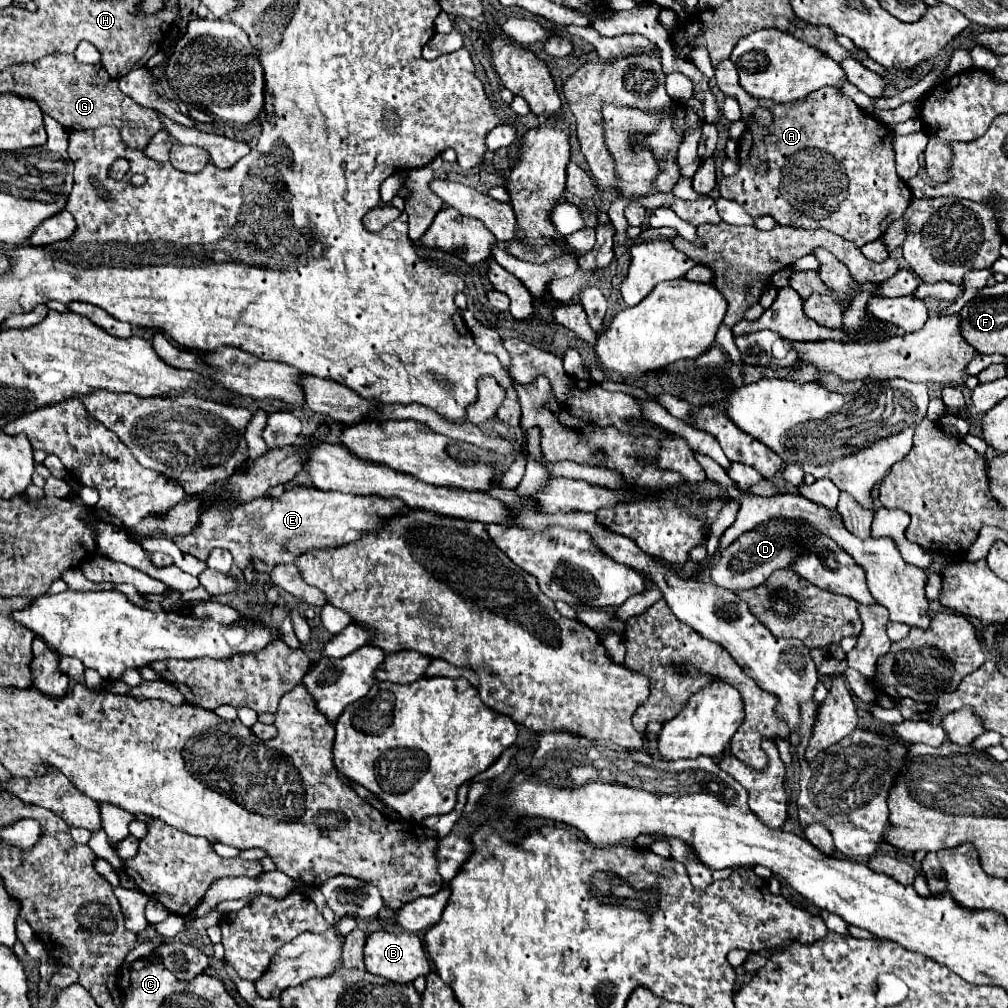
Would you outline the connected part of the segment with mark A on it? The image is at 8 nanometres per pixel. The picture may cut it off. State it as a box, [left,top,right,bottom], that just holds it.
[716,60,912,248]

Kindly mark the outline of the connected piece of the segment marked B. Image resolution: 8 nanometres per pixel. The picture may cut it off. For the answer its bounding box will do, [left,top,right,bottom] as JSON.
[364,932,430,984]

